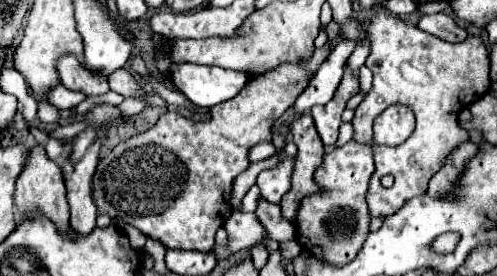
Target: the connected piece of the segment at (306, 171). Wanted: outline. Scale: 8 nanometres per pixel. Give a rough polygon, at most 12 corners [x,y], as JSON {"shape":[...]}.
{"shape":[[312,115],[290,125],[298,147],[294,189],[282,199],[282,215],[294,221],[298,201],[318,191],[314,169],[324,145]]}

